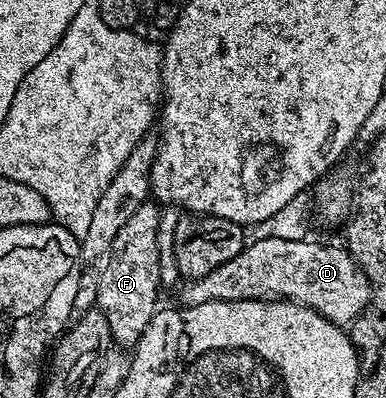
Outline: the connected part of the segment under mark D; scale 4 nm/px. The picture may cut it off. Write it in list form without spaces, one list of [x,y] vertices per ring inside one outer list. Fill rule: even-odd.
[[[264,238],[246,245],[232,262],[216,266],[212,274],[199,280],[187,280],[181,285],[183,305],[203,304],[213,300],[291,300],[318,312],[325,320],[339,326],[349,325],[368,306],[370,279],[345,247],[317,244],[311,238],[284,241]]]

